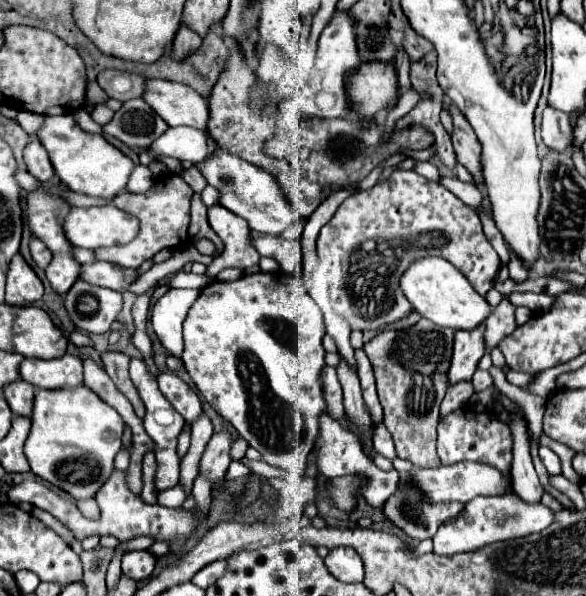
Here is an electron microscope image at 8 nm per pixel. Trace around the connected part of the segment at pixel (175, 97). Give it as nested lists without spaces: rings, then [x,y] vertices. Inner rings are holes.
[[[146,80],[144,102],[150,104],[168,126],[192,126],[202,130],[208,142],[208,156],[212,158],[216,154],[216,146],[208,130],[208,102],[190,86],[168,80]]]

